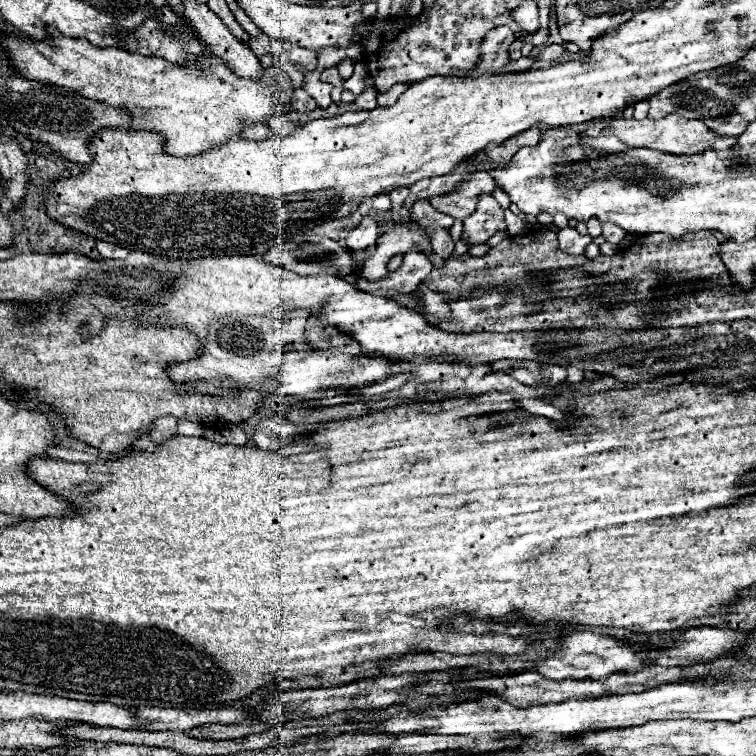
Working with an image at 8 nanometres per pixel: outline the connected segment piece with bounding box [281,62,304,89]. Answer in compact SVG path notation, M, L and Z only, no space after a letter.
M285 62L284 64L282 64L281 67L289 75L294 88L301 88L303 84L304 75L289 62Z

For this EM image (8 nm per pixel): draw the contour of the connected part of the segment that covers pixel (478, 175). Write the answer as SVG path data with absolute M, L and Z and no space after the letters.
M472 172L452 192L430 196L428 202L438 212L444 212L456 220L464 220L476 210L480 194L492 194L494 188L496 182L488 172Z

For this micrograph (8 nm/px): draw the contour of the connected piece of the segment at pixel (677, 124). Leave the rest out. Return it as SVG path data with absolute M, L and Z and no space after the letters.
M668 114L662 120L636 120L636 118L612 118L612 120L596 120L592 124L588 124L588 130L584 132L584 136L602 136L602 134L614 134L616 138L620 138L626 146L630 148L652 148L652 150L660 150L666 154L676 154L676 156L692 156L692 154L700 154L708 148L716 148L716 150L730 150L738 144L738 138L728 138L728 136L718 136L714 134L702 120L688 120L682 118L680 114Z

